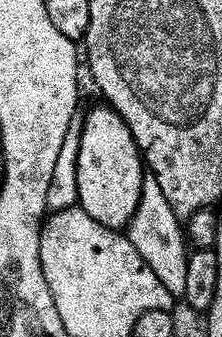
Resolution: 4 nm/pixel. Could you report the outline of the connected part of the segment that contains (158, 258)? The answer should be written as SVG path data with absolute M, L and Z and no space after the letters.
M149 173L142 176L142 196L136 213L128 224L128 237L136 253L140 253L140 257L152 269L152 273L160 277L164 289L168 289L172 296L181 297L184 293L188 244L178 215L172 213L172 205L168 205L156 177Z

